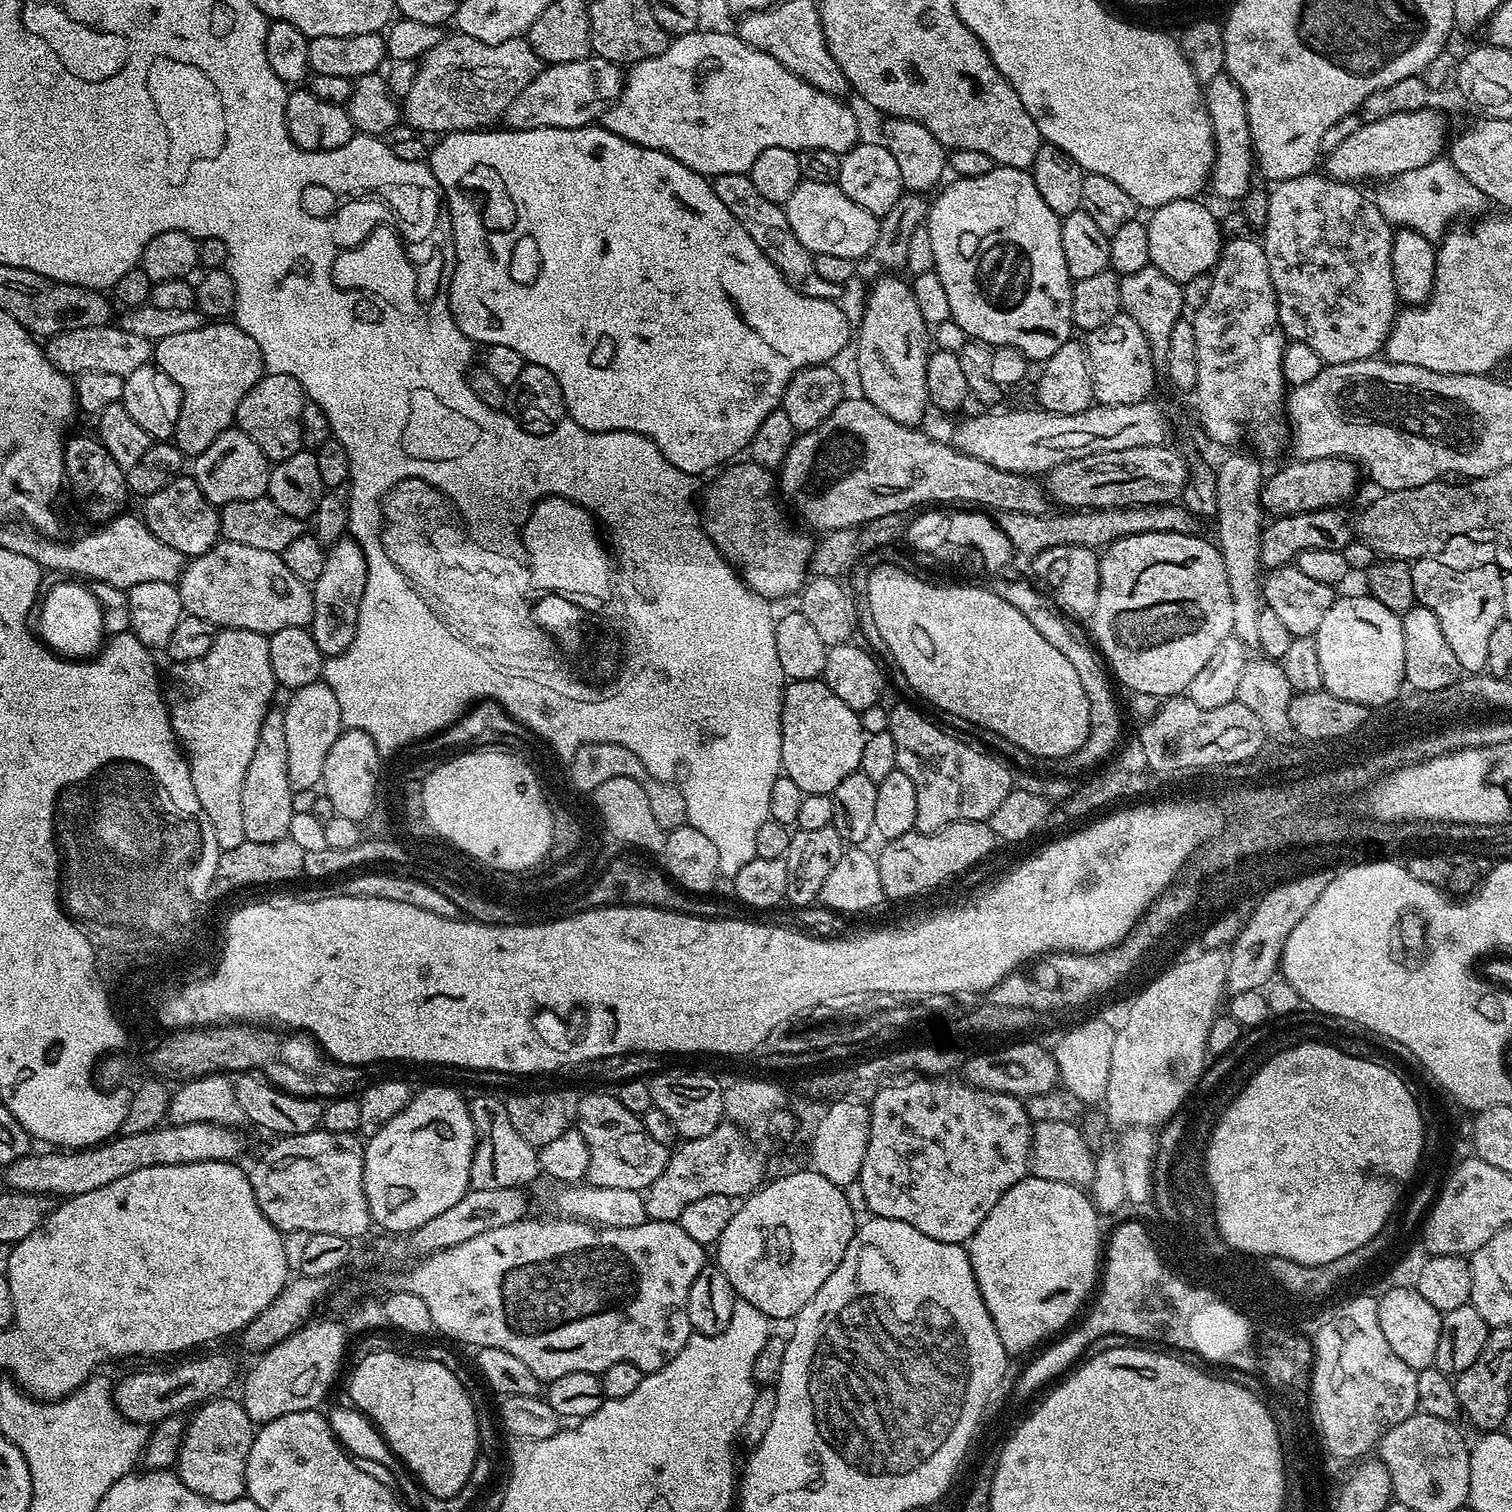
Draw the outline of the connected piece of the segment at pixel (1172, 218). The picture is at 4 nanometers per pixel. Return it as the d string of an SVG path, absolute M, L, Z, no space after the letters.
M1199 199L1175 200L1151 209L1147 217L1150 234L1151 267L1162 270L1166 278L1174 278L1181 286L1188 286L1191 280L1211 273L1220 260L1222 233L1217 213L1212 213Z

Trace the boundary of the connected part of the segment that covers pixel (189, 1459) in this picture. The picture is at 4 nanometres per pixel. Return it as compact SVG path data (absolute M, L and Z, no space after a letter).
M228 1398L207 1401L190 1420L180 1447L178 1475L187 1488L207 1500L234 1502L246 1493L246 1458L250 1458L254 1425L239 1399L224 1399Z

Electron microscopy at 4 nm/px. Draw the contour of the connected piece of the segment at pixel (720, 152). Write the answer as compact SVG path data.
M697 30L690 34L682 34L669 39L666 50L662 54L639 60L637 64L631 65L627 69L626 83L623 85L618 99L607 109L609 112L605 114L604 120L602 116L602 127L622 138L626 138L630 142L634 142L638 146L646 146L650 150L670 154L670 158L690 166L690 170L709 178L715 178L722 174L751 173L754 158L758 158L758 154L762 154L762 150L770 150L774 146L789 148L794 153L802 151L803 148L817 148L818 150L830 150L843 154L849 152L861 139L860 124L856 121L855 114L844 105L845 101L841 97L831 96L829 92L823 92L814 86L810 86L802 78L798 78L798 74L786 70L786 66L782 66L782 62L770 58L770 54L766 54L757 48L751 48L749 44L742 42L739 35L732 33L731 36L728 32L704 31Z

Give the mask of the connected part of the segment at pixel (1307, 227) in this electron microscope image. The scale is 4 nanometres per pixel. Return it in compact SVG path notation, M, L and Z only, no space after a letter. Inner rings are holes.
M1309 174L1279 181L1273 187L1276 189L1271 189L1268 192L1270 214L1266 214L1266 226L1262 229L1262 243L1266 254L1266 266L1270 266L1270 282L1274 286L1274 294L1278 302L1280 324L1283 326L1284 335L1289 341L1306 342L1306 346L1310 346L1310 350L1314 350L1314 354L1321 356L1325 365L1371 360L1383 349L1392 329L1392 324L1396 321L1398 315L1398 297L1394 286L1394 270L1392 269L1394 228L1393 225L1388 223L1386 217L1380 213L1376 201L1371 195L1363 196L1356 189L1359 187L1353 186L1351 183L1331 179L1324 174L1316 175Z

